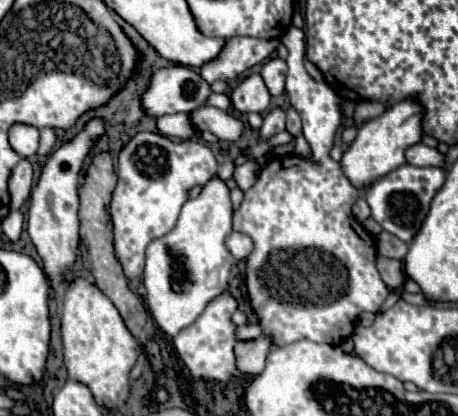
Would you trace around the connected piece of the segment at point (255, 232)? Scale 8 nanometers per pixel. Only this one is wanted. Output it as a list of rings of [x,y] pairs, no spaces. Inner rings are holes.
[[[291,26],[287,30],[287,34],[281,38],[281,42],[285,44],[285,48],[289,50],[289,56],[287,56],[287,64],[289,64],[289,70],[287,70],[287,84],[285,84],[285,90],[287,90],[287,96],[289,96],[289,102],[291,106],[299,112],[301,120],[303,120],[303,136],[311,148],[311,156],[309,158],[303,158],[303,156],[295,156],[295,154],[289,154],[289,156],[273,156],[259,172],[259,178],[257,182],[249,188],[249,192],[245,192],[245,198],[241,202],[241,206],[237,208],[235,216],[233,216],[233,230],[235,232],[241,232],[241,234],[247,234],[251,240],[253,240],[253,250],[251,254],[247,256],[245,264],[245,284],[247,284],[247,294],[249,294],[249,304],[253,308],[253,312],[257,314],[259,318],[259,324],[263,328],[263,336],[269,336],[271,338],[271,344],[273,346],[287,346],[287,344],[293,344],[297,340],[311,340],[311,342],[325,342],[325,344],[331,344],[331,346],[339,346],[343,340],[347,340],[351,336],[349,332],[349,324],[353,326],[357,316],[361,312],[377,312],[379,306],[383,304],[383,300],[389,296],[389,290],[385,286],[385,282],[381,280],[379,272],[377,272],[377,266],[375,266],[375,260],[377,260],[377,252],[375,252],[375,240],[369,232],[365,232],[365,228],[355,220],[351,208],[355,204],[355,200],[359,198],[359,192],[351,186],[351,182],[345,178],[345,174],[341,172],[341,166],[339,162],[335,162],[329,152],[331,152],[331,146],[333,146],[333,140],[335,140],[335,132],[341,124],[341,108],[339,108],[339,96],[327,86],[327,84],[321,84],[321,82],[315,82],[303,68],[303,60],[305,60],[305,34],[303,30]],[[299,250],[315,250],[315,254],[325,254],[325,256],[293,256],[297,254]]]

